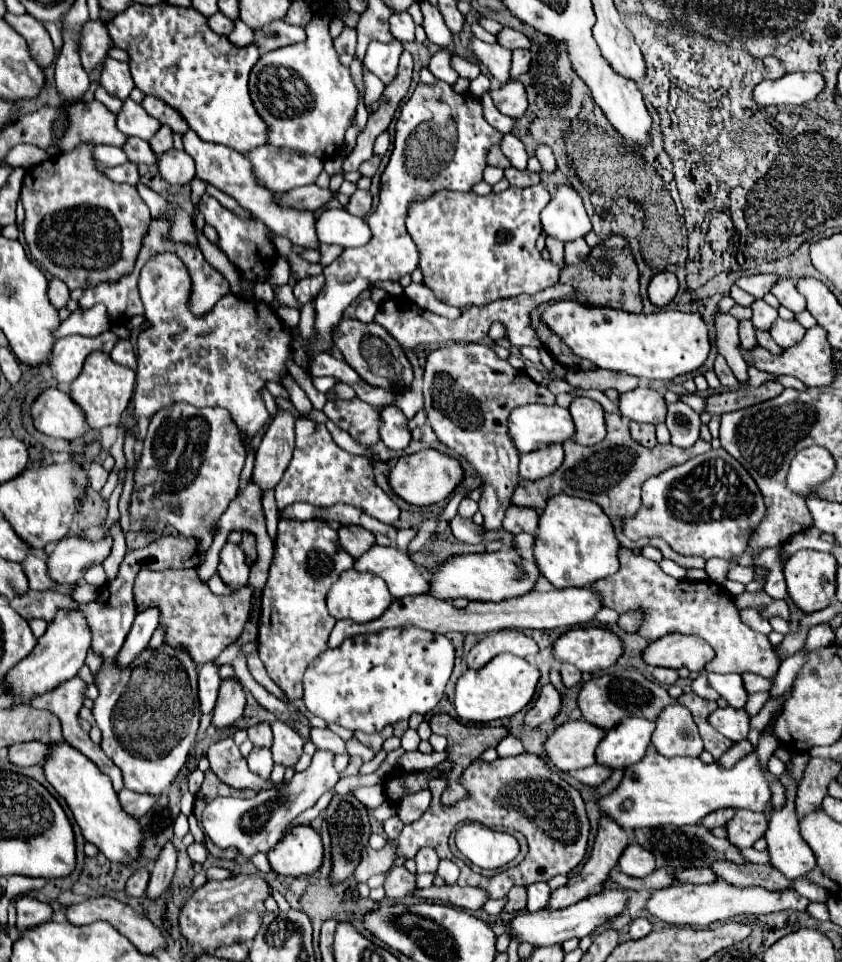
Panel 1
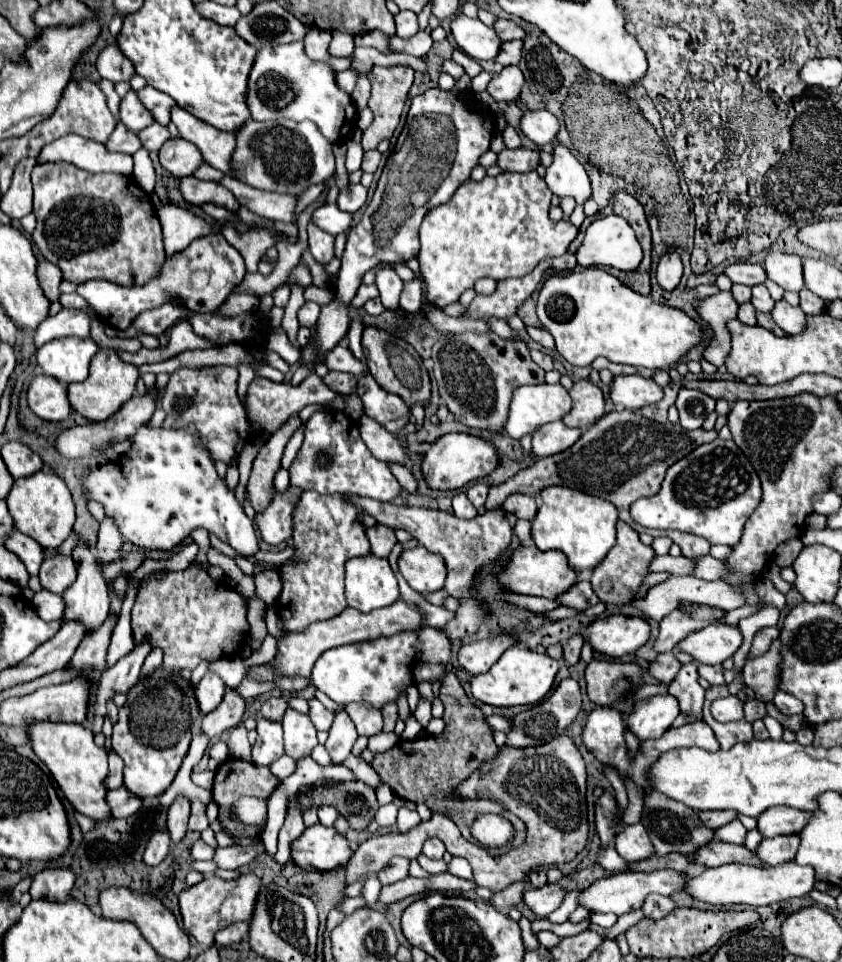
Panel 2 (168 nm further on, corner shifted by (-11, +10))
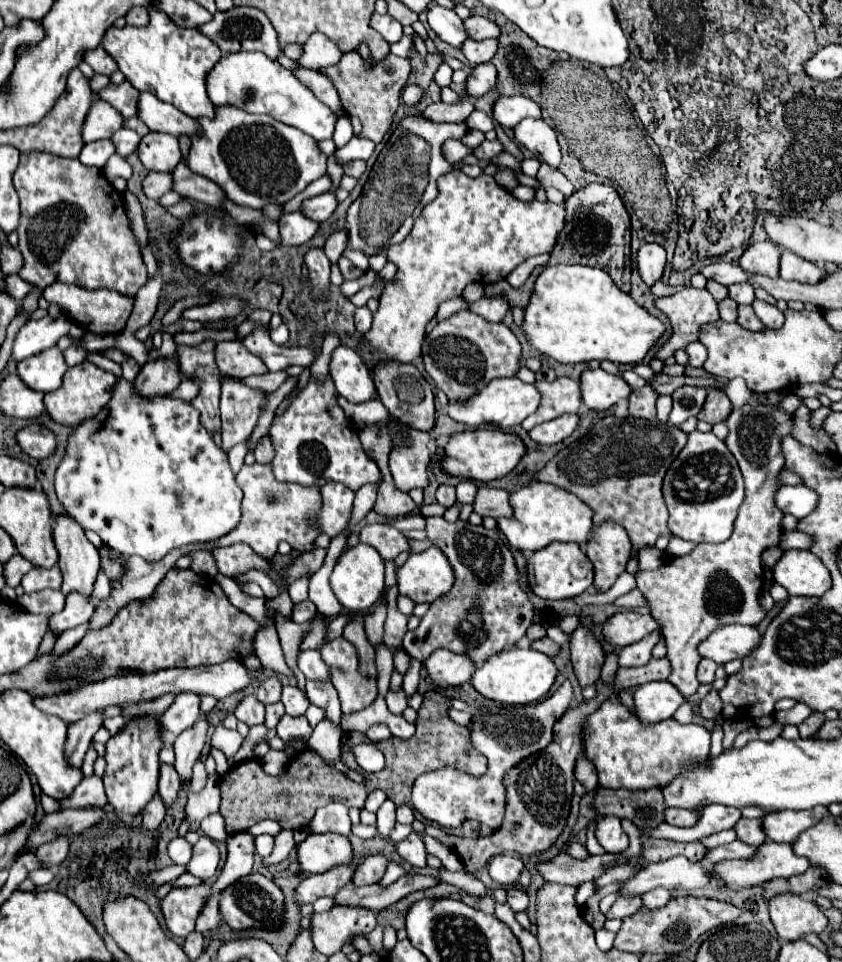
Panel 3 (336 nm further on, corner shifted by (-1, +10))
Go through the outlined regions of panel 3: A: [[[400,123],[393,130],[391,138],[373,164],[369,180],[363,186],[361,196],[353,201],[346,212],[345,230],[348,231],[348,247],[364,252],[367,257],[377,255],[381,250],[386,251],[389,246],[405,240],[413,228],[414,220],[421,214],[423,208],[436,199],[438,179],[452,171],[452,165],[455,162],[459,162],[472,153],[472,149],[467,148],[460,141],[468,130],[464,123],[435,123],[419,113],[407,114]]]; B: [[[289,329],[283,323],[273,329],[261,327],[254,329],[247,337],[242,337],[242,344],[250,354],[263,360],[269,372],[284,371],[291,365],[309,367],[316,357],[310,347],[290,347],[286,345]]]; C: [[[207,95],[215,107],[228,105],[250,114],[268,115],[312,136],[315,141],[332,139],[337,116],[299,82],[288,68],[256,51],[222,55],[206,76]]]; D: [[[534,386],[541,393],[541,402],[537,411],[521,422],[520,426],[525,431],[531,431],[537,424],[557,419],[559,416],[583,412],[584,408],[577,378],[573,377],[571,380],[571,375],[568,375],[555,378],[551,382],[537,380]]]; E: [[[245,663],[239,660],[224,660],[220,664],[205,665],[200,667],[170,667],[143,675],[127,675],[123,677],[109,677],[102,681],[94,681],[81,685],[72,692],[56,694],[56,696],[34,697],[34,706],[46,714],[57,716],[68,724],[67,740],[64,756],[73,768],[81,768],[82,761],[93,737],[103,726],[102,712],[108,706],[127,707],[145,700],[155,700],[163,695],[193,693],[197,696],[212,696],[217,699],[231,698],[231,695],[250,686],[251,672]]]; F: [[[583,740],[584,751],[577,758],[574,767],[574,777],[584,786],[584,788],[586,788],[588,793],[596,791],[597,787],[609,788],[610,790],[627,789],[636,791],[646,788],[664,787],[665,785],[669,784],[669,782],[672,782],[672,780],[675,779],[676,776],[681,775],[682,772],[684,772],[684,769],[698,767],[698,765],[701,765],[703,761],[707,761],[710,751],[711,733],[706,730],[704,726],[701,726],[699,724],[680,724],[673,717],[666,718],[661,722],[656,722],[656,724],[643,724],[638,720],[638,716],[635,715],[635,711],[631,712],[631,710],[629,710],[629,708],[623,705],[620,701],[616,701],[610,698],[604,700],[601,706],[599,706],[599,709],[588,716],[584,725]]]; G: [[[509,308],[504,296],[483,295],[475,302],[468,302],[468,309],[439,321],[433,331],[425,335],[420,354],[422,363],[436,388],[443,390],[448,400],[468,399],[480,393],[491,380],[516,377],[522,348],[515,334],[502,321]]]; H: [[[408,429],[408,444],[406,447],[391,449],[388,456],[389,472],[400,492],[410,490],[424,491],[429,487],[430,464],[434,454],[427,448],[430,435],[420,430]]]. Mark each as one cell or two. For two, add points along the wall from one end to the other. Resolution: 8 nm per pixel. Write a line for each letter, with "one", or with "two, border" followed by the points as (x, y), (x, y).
A: two, border (459, 139), (449, 138), (440, 147), (443, 156), (452, 164)
B: two, border (270, 329), (269, 336), (277, 343), (285, 345)
C: one
D: one
E: two, border (102, 711), (99, 709), (92, 711), (68, 724)
F: two, border (583, 753), (593, 763), (597, 773), (598, 786)
G: two, border (468, 309), (488, 321), (502, 321)
H: one

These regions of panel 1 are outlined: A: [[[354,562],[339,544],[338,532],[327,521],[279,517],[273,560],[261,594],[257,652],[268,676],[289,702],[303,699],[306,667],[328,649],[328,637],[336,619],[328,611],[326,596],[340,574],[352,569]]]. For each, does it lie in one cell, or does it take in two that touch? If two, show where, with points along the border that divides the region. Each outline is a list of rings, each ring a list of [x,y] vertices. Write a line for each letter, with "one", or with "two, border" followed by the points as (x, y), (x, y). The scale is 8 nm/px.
A: one

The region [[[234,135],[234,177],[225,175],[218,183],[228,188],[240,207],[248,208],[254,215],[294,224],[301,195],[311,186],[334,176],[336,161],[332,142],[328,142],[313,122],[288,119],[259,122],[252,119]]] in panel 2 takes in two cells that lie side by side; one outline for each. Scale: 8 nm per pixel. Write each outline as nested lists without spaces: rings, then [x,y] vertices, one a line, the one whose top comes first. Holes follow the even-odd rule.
[[[252,119],[234,135],[234,178],[252,188],[301,196],[311,186],[334,176],[336,161],[332,142],[328,142],[313,122],[294,122],[288,119],[259,122]]]
[[[223,176],[218,183],[223,185],[239,201],[240,207],[246,207],[254,215],[287,224],[295,223],[295,211],[300,195],[281,194],[252,188],[249,184],[231,176]]]

